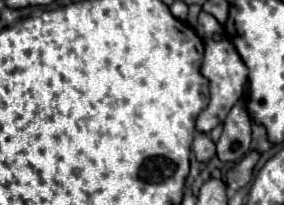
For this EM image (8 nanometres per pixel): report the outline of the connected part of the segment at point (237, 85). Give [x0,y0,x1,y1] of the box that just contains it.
[196,40,248,134]

